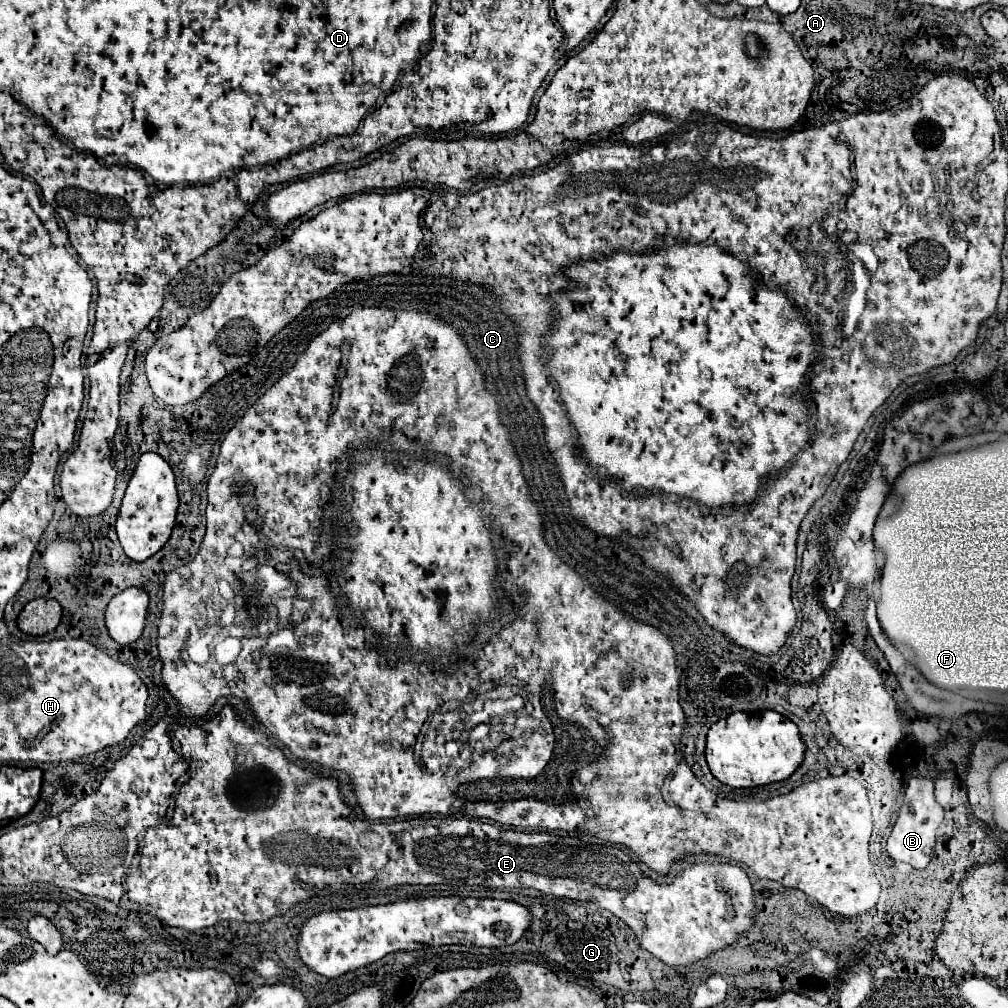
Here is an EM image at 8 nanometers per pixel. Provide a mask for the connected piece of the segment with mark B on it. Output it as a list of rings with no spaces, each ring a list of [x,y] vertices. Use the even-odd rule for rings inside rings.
[[[913,777],[907,783],[905,799],[899,809],[899,817],[891,829],[887,839],[887,853],[893,861],[901,861],[911,865],[913,869],[925,869],[931,861],[933,845],[935,845],[935,829],[943,823],[943,807],[937,805],[933,795],[933,781],[925,777]]]

